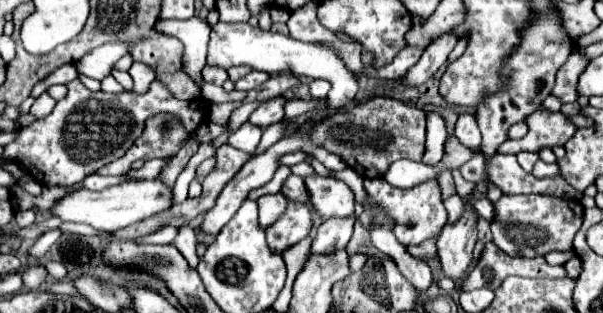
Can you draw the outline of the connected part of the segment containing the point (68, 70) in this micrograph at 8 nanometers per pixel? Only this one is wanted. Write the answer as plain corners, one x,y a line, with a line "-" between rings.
63,64
63,66
59,66
57,70
53,70
47,78
43,78
41,82
35,84
35,88
33,88
33,96
37,98
39,94
47,92
49,86
53,86
53,84
67,84
67,82
71,82
73,78
77,78
75,64

